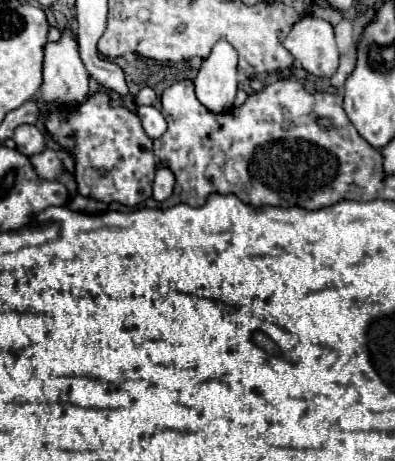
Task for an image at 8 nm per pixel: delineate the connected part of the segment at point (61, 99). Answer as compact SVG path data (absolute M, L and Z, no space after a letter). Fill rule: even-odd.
M64 29L60 39L44 45L44 83L42 83L42 99L48 105L78 105L88 97L88 71L78 53L78 41L72 29Z

